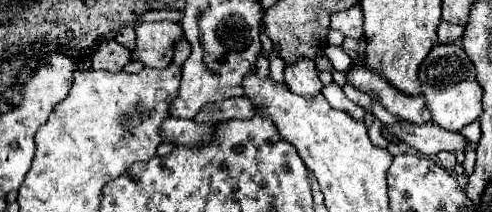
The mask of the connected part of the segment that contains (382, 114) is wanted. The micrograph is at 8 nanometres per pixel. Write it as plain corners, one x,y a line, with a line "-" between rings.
374,101
372,104
372,113
375,117
386,125
394,124
398,121
398,118
390,114
378,101

